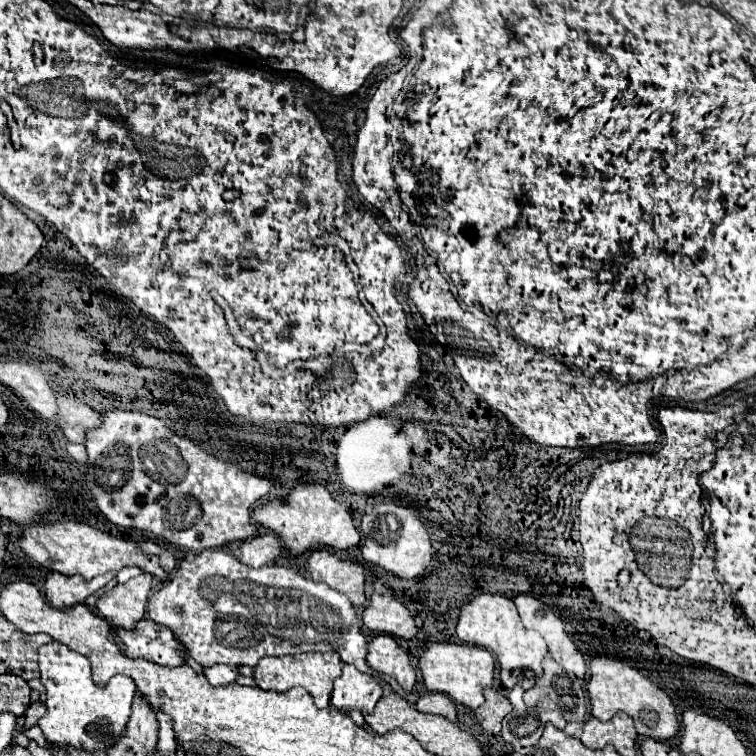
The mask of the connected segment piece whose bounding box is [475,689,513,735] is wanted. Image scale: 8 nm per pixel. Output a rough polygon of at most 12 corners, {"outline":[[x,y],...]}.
{"outline":[[493,689],[483,691],[485,703],[475,709],[485,731],[497,735],[513,707]]}

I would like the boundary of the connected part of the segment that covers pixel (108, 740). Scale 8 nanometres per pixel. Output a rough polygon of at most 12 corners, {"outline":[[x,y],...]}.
{"outline":[[39,649],[49,743],[103,751],[123,735],[135,681],[91,679],[89,659]]}

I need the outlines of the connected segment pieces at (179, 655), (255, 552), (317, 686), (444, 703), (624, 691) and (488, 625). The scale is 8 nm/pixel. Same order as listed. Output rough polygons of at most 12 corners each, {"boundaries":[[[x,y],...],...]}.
{"boundaries":[[[151,619],[117,629],[131,657],[183,665],[185,645]],[[273,533],[241,541],[247,567],[263,567],[279,555]],[[335,651],[263,657],[261,689],[305,687],[329,707],[343,661]],[[427,693],[417,699],[421,713],[445,715],[457,721],[453,701],[441,693]],[[591,661],[599,721],[625,711],[637,733],[669,741],[681,729],[669,695],[623,661]],[[479,595],[457,637],[491,651],[501,683],[535,687],[547,643],[505,595]]]}

